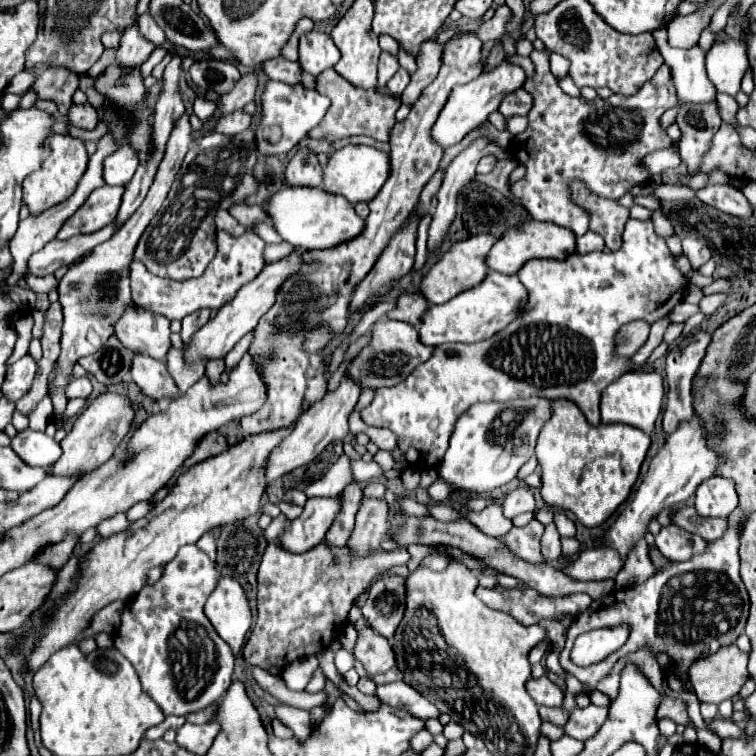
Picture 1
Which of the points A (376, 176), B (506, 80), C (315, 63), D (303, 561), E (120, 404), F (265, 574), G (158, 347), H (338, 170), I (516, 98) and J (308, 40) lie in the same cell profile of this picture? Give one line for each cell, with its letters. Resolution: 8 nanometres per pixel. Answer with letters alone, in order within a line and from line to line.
A H
B
C J
D F
E
G
I

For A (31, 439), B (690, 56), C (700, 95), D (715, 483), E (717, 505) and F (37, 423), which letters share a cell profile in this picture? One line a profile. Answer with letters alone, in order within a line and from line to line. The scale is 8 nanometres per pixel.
A
B C
D E
F

